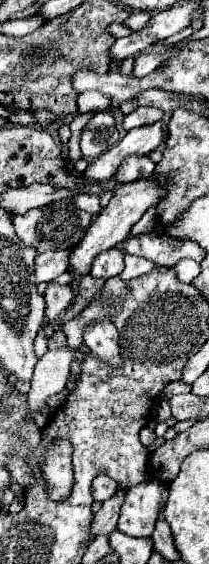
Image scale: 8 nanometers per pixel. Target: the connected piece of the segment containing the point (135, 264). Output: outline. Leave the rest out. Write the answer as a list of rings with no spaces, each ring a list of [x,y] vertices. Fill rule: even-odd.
[[[125,254],[124,265],[124,270],[119,274],[119,277],[125,281],[149,273],[154,267],[158,266],[148,259],[130,254]]]

